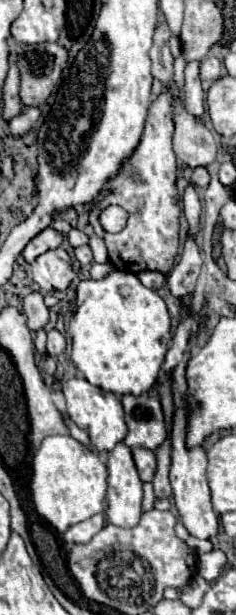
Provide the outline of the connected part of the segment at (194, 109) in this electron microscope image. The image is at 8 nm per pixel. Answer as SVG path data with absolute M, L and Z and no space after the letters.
M189 62L185 68L185 106L191 116L203 118L205 114L205 92L199 78L199 62Z

